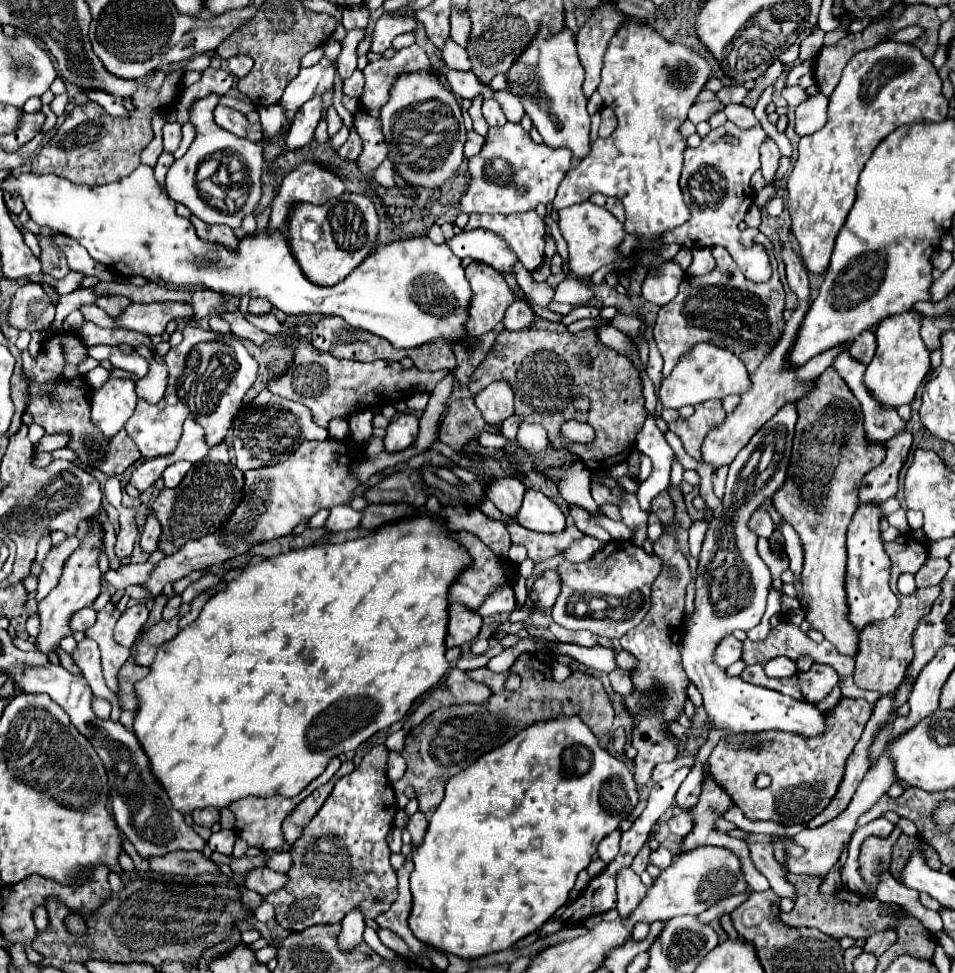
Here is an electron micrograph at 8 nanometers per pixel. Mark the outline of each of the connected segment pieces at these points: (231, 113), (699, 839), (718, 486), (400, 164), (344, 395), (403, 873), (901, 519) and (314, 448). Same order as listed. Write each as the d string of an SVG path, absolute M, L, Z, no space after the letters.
M216 106L216 110L214 110L214 122L220 128L224 128L224 130L236 134L236 136L246 136L246 126L248 126L246 116L242 112L234 110L234 108Z
M708 774L702 786L698 804L692 810L688 810L694 816L694 828L684 838L682 850L688 852L688 850L694 850L696 846L706 846L706 844L722 846L730 850L730 836L714 830L714 822L722 818L722 812L730 806L732 806L732 800L724 794L724 790L720 790L720 786L716 786L716 782L712 782L712 776Z
M724 466L724 468L716 470L716 472L714 472L714 476L712 476L712 482L714 482L714 494L716 494L718 498L722 498L722 496L724 496L724 482L726 482L726 472L728 472L728 466Z
M414 72L400 76L380 120L388 142L388 160L406 182L440 188L460 168L464 158L462 146L466 142L462 108L454 94L438 82L436 74Z
M296 340L296 362L284 378L276 378L270 382L270 392L282 398L304 404L312 412L312 420L326 428L334 416L352 416L358 410L366 410L372 406L382 408L384 404L394 404L398 400L406 400L416 390L432 392L434 386L448 374L446 370L422 372L414 368L402 368L400 362L390 360L374 360L370 364L364 362L344 362L336 360L330 354L320 354L312 348L310 342Z
M408 856L404 866L400 870L396 870L396 876L398 876L398 898L390 906L388 912L384 912L382 916L376 918L376 922L378 922L380 928L388 928L388 930L396 932L400 938L404 938L414 954L422 954L424 950L430 950L430 948L426 948L422 942L418 942L414 938L414 934L408 930L408 910L412 908L412 896L410 896L410 888L408 888L410 872L412 872L412 860Z
M898 510L898 512L890 514L890 516L886 518L886 520L890 522L890 526L898 528L898 532L900 532L900 534L906 534L906 532L908 532L908 522L906 522L906 510Z
M352 436L344 440L326 438L324 442L302 442L284 462L244 472L242 500L222 528L214 534L190 540L176 554L166 556L152 572L152 578L144 588L152 592L152 596L158 596L166 582L172 584L194 570L204 570L240 556L254 544L286 536L300 522L308 522L322 508L350 504L356 486L360 486L350 472L364 454L364 444L358 444Z

